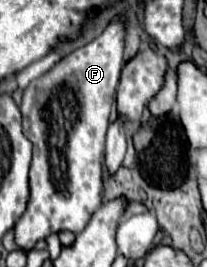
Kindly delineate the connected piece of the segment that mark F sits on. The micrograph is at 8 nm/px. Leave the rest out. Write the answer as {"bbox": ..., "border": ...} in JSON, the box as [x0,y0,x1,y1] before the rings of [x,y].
{"bbox":[16,16,126,250],"border":[[[114,16],[106,30],[96,36],[86,46],[64,56],[56,62],[48,72],[32,80],[22,94],[20,112],[24,120],[24,136],[32,142],[32,166],[30,166],[30,198],[24,214],[16,222],[16,244],[22,250],[32,250],[38,240],[44,240],[52,232],[68,230],[68,232],[82,232],[90,222],[92,214],[102,204],[104,182],[102,182],[102,156],[104,156],[104,136],[110,124],[110,112],[114,104],[114,92],[118,86],[120,70],[124,64],[124,36],[126,28],[120,16]]]}

